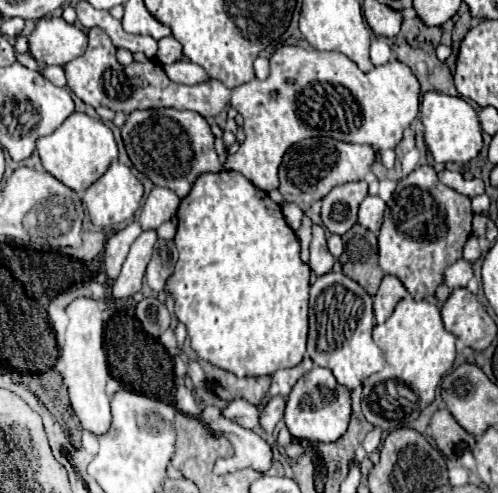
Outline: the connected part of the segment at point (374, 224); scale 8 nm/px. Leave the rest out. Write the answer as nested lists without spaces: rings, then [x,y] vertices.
[[[366,196],[360,204],[360,212],[358,212],[358,224],[372,230],[374,234],[380,230],[382,224],[382,214],[384,214],[384,200],[380,196]]]

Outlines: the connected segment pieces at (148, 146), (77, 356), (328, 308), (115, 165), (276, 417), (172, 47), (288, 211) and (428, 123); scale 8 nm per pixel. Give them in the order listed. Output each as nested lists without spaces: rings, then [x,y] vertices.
[[[134,110],[122,126],[126,152],[138,172],[148,176],[156,186],[170,188],[178,198],[184,198],[194,180],[202,172],[220,172],[222,164],[214,150],[214,134],[210,124],[198,112],[164,110]]]
[[[80,296],[72,304],[68,304],[66,314],[68,314],[68,328],[60,350],[60,364],[56,364],[54,368],[62,374],[64,384],[68,386],[70,402],[82,428],[94,434],[102,434],[108,430],[108,424],[110,424],[110,404],[106,394],[106,380],[110,376],[110,370],[108,370],[106,352],[104,352],[102,308],[98,300]]]
[[[328,272],[316,278],[316,282],[310,288],[310,332],[308,332],[308,356],[316,366],[330,368],[336,376],[336,380],[346,388],[360,386],[370,374],[380,372],[384,366],[384,358],[376,342],[372,340],[372,328],[376,324],[374,312],[372,312],[372,296],[352,278],[348,278],[342,272]]]
[[[114,160],[110,164],[108,172],[100,180],[96,180],[84,192],[82,202],[86,202],[86,208],[88,208],[92,224],[96,224],[96,226],[110,226],[110,224],[118,224],[118,222],[130,220],[134,216],[134,212],[140,208],[142,194],[144,194],[142,182],[130,172],[128,166],[124,166],[124,164],[120,164],[120,162]]]
[[[274,396],[270,398],[270,402],[262,408],[262,414],[260,414],[260,428],[268,434],[272,434],[274,426],[282,420],[282,414],[284,414],[284,398],[282,396]]]
[[[166,36],[164,40],[158,42],[158,54],[156,54],[156,58],[164,66],[178,62],[182,58],[182,44],[174,36]]]
[[[284,204],[284,206],[282,206],[282,214],[284,214],[288,226],[290,226],[294,232],[298,232],[298,230],[300,230],[300,224],[302,224],[304,212],[302,212],[296,204]]]
[[[426,92],[422,96],[422,102],[420,102],[420,120],[424,124],[424,140],[426,140],[426,146],[428,146],[428,152],[434,156],[436,162],[470,162],[472,158],[478,156],[478,152],[482,150],[482,128],[480,128],[480,122],[478,122],[478,116],[474,112],[474,108],[460,96],[446,96],[442,92]]]

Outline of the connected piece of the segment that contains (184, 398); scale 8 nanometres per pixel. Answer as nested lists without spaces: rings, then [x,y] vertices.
[[[178,386],[176,390],[176,406],[184,412],[184,414],[190,414],[190,416],[198,416],[198,408],[196,408],[196,402],[190,394],[190,390],[186,386]]]

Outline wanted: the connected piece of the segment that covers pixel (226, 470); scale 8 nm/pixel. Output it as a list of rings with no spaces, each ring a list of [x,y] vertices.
[[[206,406],[202,412],[202,420],[214,432],[224,434],[230,440],[230,444],[234,446],[232,456],[228,456],[226,460],[216,460],[214,472],[218,476],[224,476],[224,474],[230,474],[236,470],[244,470],[244,468],[252,468],[260,474],[270,470],[272,460],[274,460],[272,448],[256,432],[240,428],[232,420],[224,420],[224,416],[220,414],[220,410],[216,406]]]

